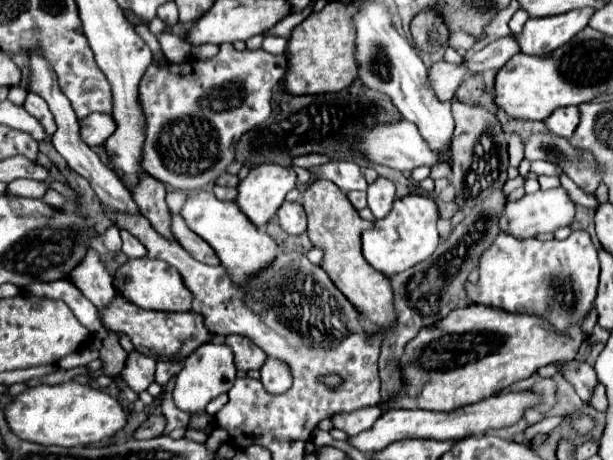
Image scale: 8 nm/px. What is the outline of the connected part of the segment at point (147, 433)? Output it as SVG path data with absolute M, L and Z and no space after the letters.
M150 413L148 419L134 431L136 439L152 439L152 437L160 437L166 429L166 417L160 413Z

